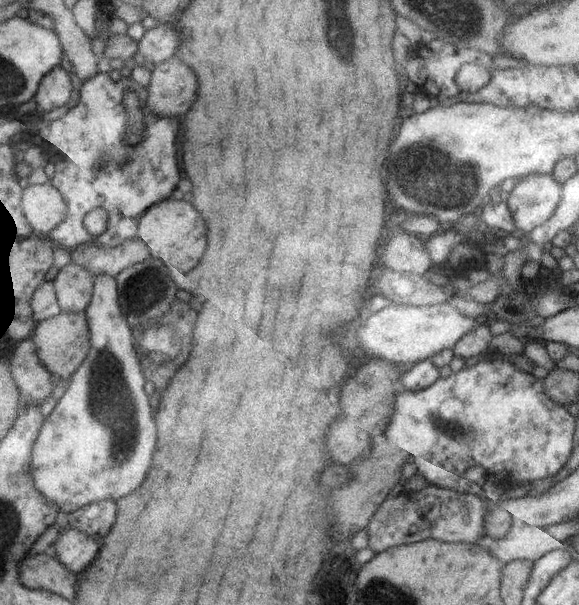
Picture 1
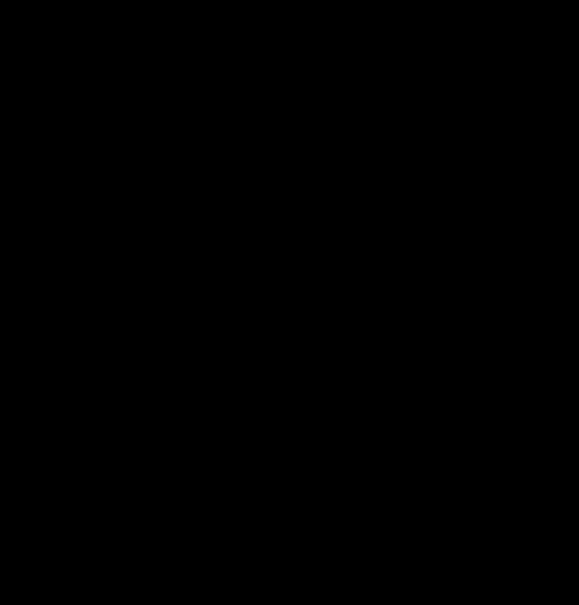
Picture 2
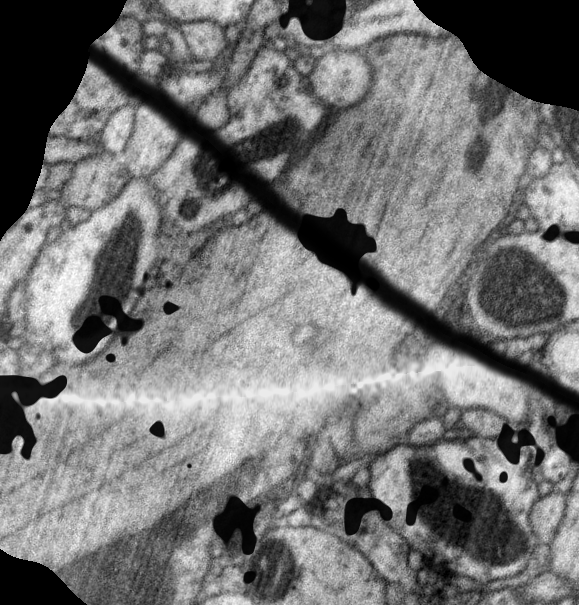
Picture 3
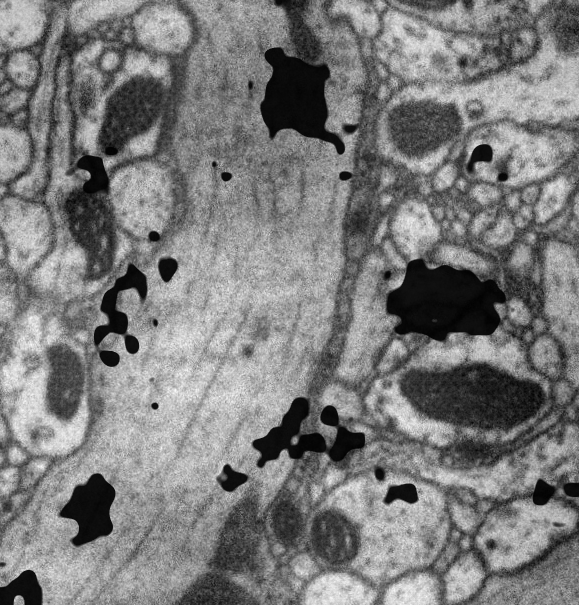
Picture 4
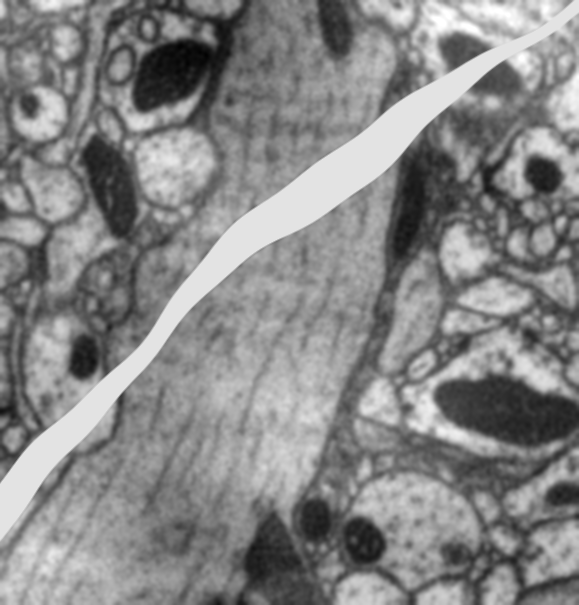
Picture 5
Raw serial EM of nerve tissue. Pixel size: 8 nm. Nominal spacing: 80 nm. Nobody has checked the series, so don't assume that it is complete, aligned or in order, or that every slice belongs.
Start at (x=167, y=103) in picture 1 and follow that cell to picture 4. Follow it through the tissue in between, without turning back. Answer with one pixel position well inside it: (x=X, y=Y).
(x=168, y=29)

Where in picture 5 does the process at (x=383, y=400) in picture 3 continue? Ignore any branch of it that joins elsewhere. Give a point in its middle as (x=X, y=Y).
(x=419, y=308)

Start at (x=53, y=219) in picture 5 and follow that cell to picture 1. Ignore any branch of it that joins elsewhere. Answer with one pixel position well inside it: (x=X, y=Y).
(x=74, y=286)

